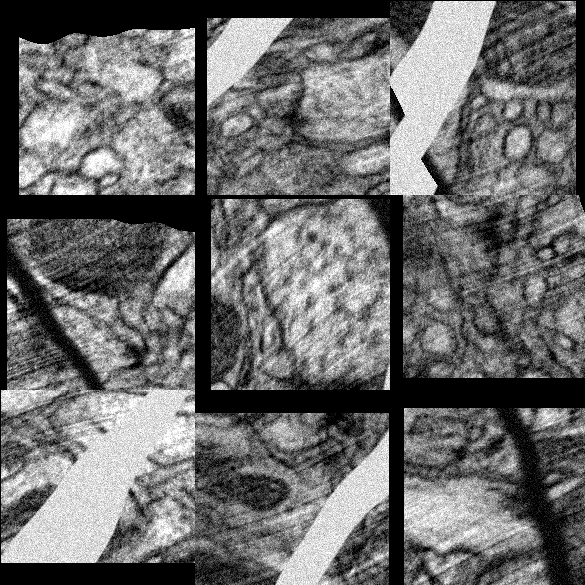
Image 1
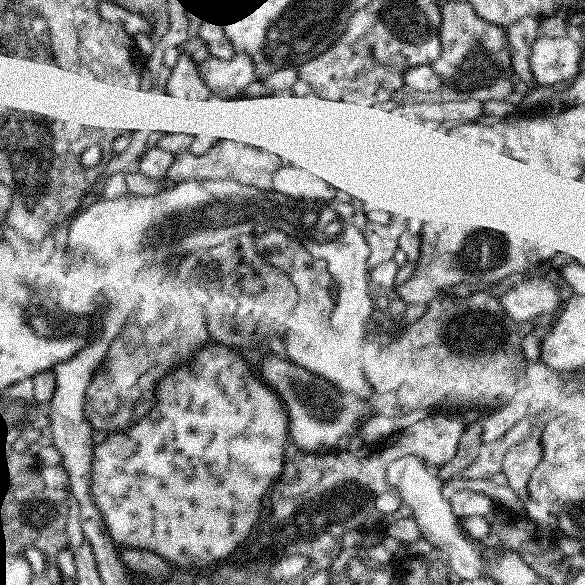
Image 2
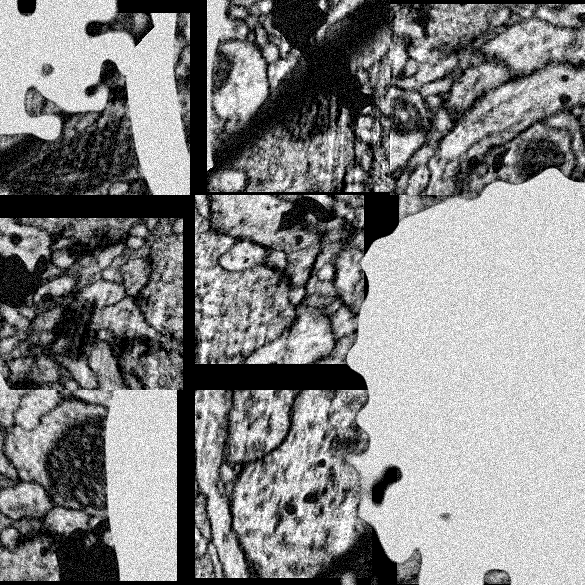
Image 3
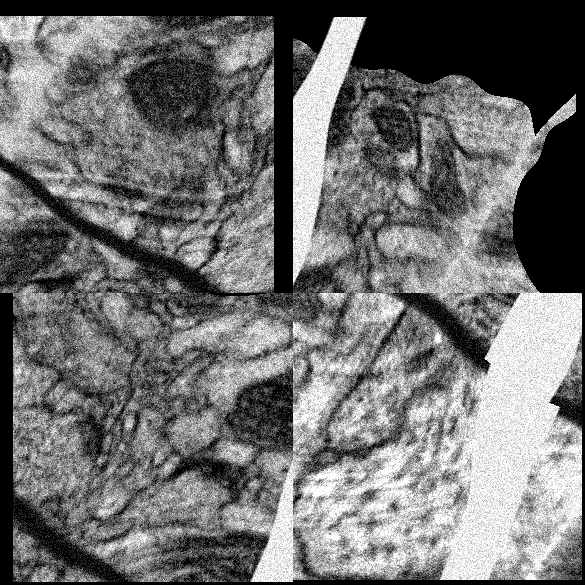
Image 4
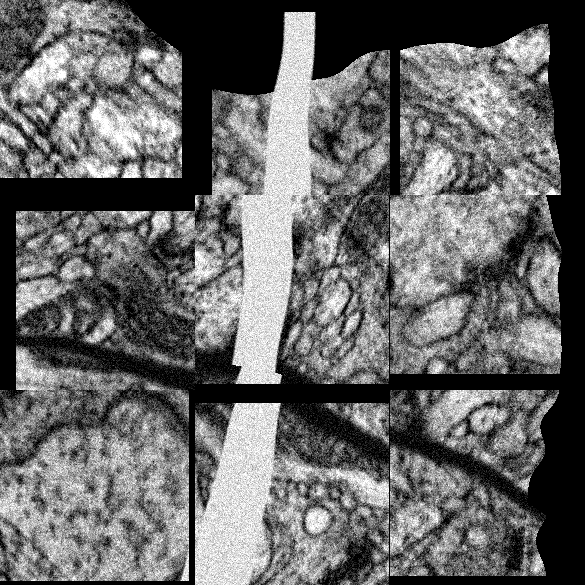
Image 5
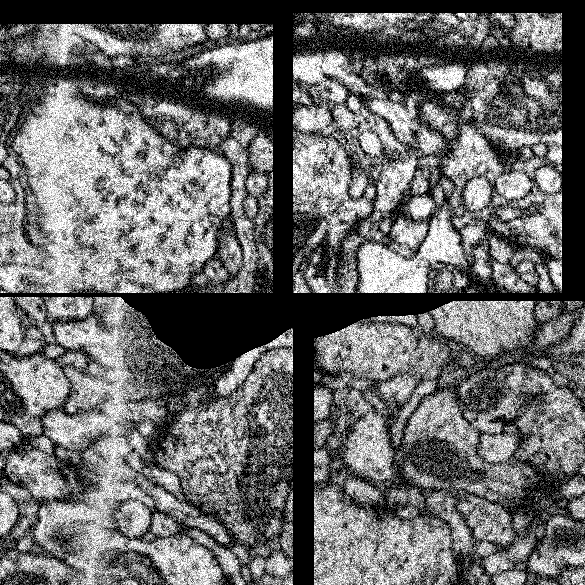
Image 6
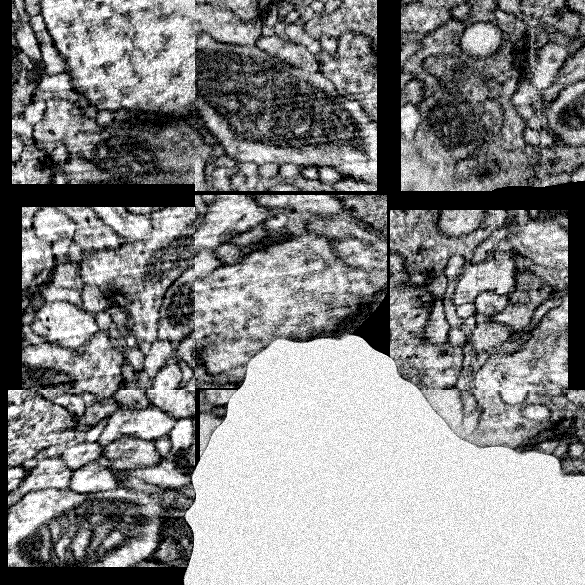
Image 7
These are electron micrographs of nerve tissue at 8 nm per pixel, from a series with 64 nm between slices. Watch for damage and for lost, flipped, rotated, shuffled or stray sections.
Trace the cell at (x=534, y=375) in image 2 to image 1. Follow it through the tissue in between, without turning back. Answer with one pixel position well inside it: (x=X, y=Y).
(x=575, y=246)

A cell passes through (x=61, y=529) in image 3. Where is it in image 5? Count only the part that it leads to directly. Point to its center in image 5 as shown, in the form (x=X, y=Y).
(x=227, y=191)

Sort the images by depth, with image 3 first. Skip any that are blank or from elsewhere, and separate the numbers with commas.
3, 4, 2, 6, 1, 7, 5

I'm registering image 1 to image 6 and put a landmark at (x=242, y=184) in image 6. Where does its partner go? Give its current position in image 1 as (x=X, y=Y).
(x=253, y=255)

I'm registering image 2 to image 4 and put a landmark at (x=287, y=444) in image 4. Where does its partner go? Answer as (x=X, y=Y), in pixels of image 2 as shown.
(x=324, y=51)

